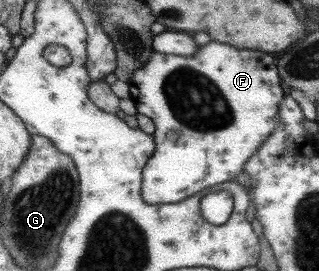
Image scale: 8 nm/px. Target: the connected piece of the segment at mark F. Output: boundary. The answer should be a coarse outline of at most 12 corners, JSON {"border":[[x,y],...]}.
{"border":[[152,52],[126,81],[154,124],[141,198],[231,181],[278,126],[270,55]]}

